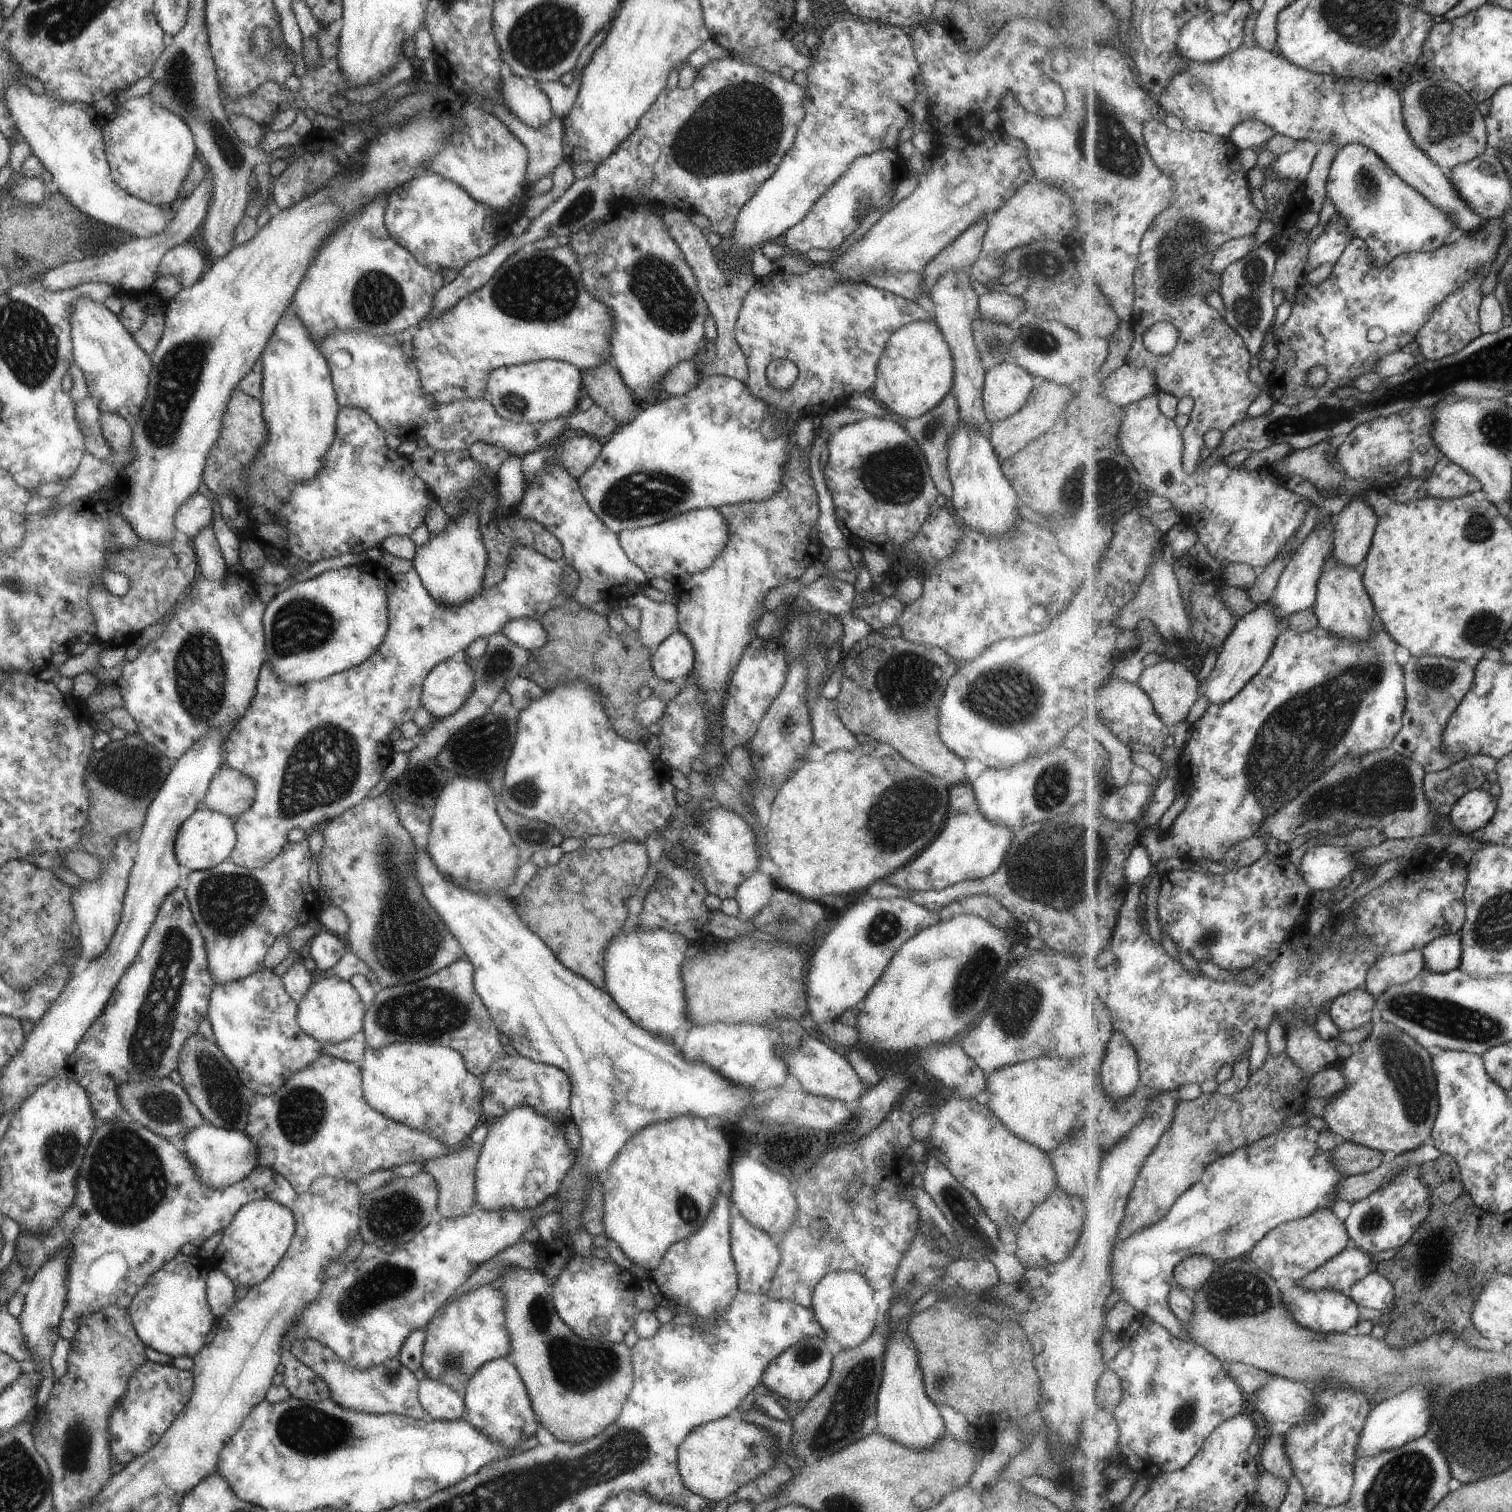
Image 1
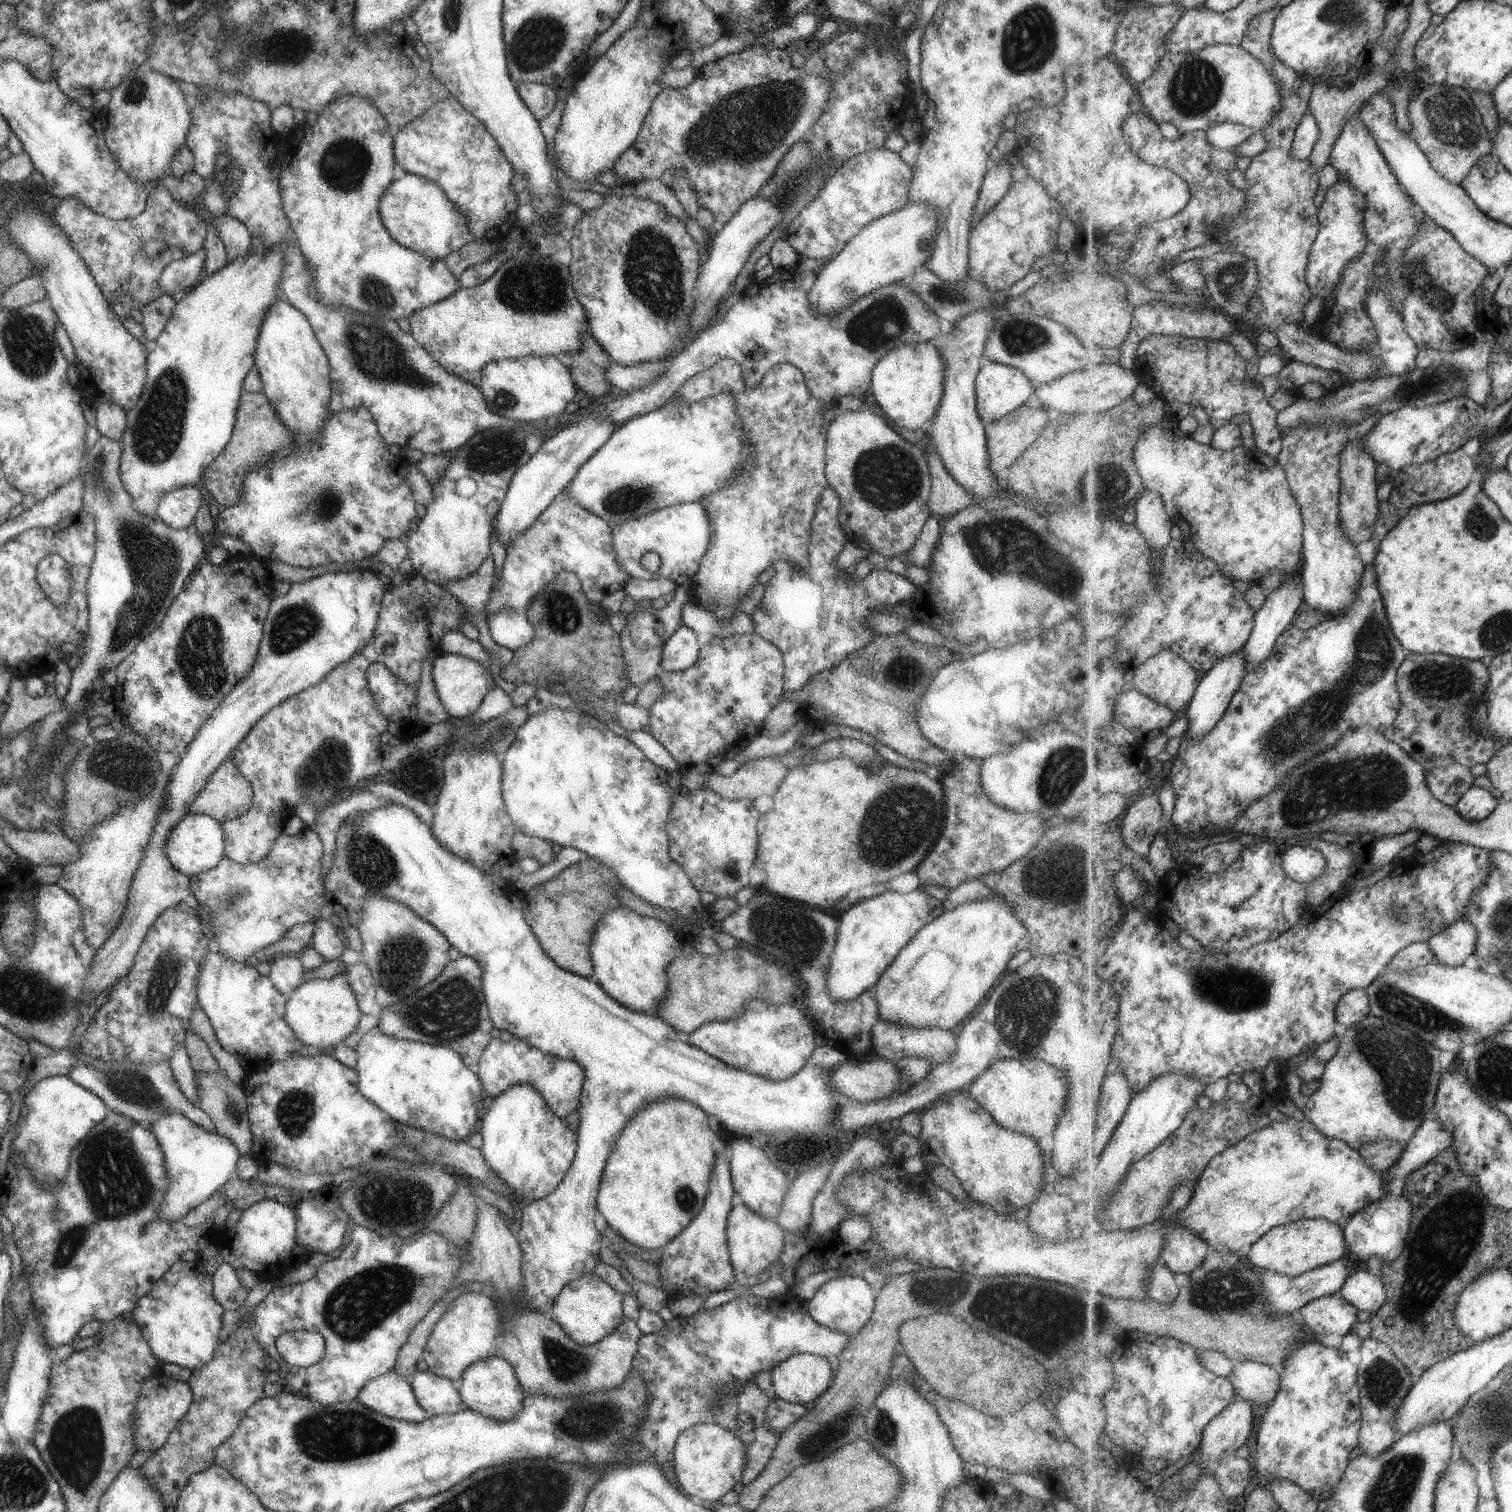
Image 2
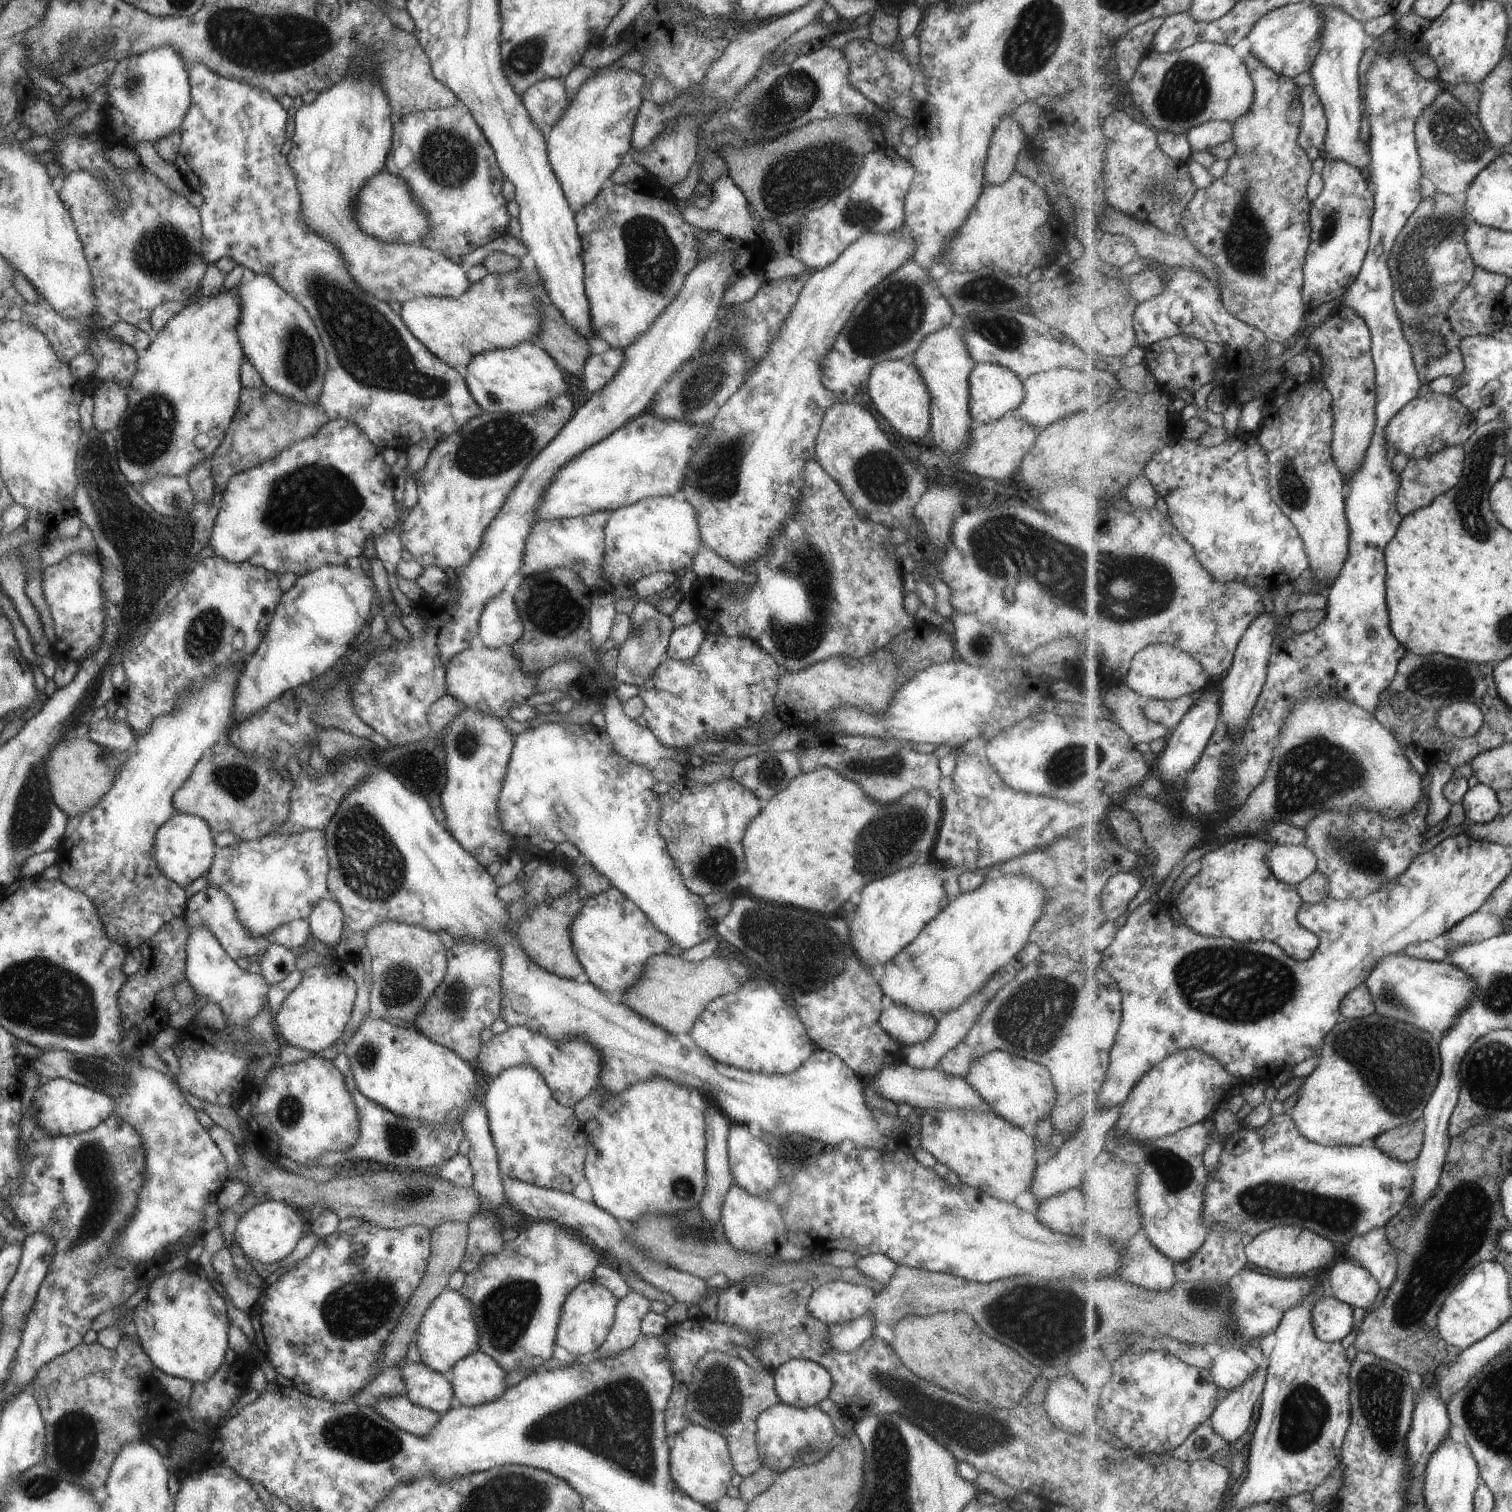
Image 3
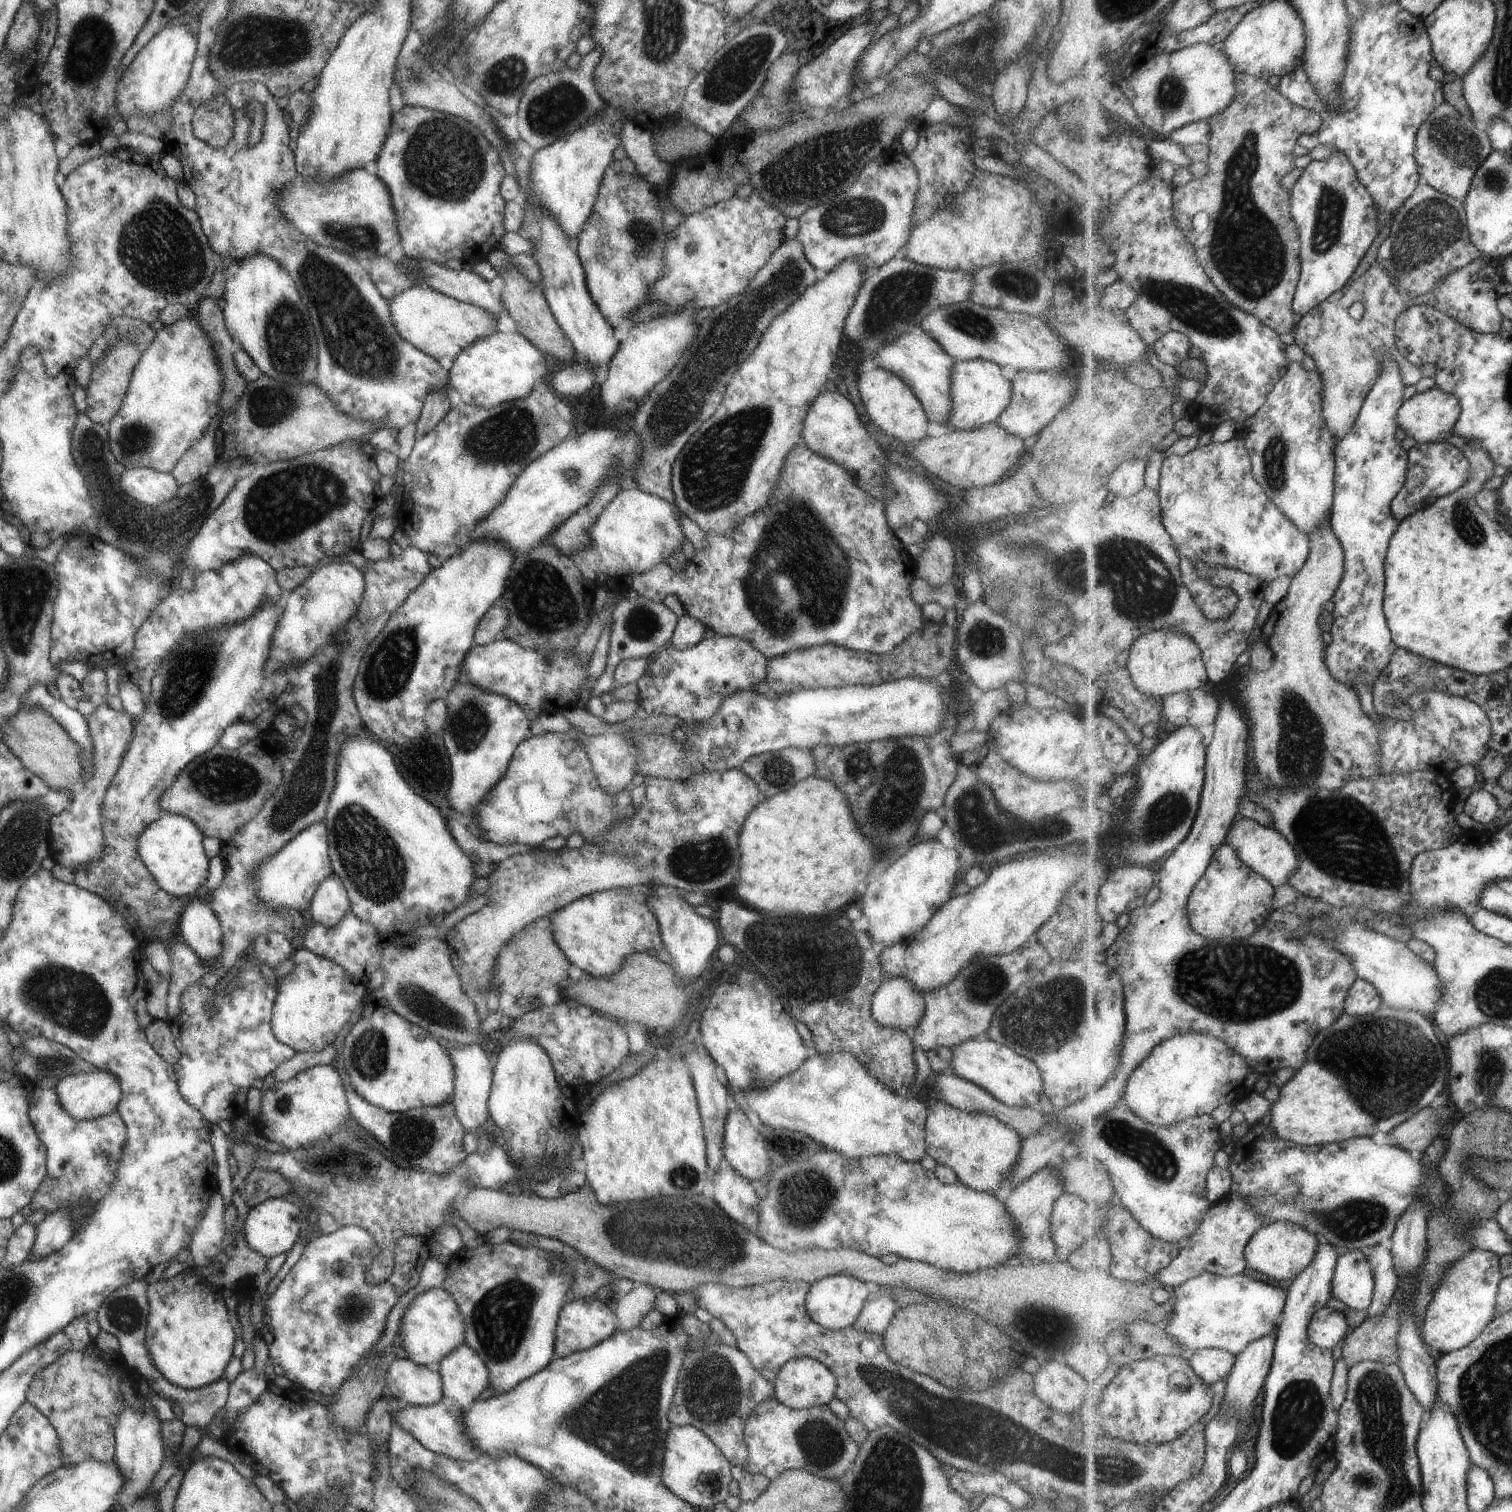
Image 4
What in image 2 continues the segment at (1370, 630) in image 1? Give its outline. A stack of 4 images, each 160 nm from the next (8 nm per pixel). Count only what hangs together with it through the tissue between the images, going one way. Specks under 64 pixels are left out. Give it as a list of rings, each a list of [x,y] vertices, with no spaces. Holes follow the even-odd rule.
[[[1333,422],[1324,429],[1318,426],[1311,429],[1306,425],[1299,426],[1289,434],[1283,434],[1281,438],[1282,451],[1277,459],[1287,473],[1291,490],[1297,497],[1304,516],[1301,576],[1305,604],[1333,618],[1355,604],[1362,588],[1361,578],[1367,567],[1357,554],[1356,544],[1346,534],[1346,525],[1340,512],[1342,452],[1350,441],[1351,434],[1347,430],[1339,430],[1336,422]]]

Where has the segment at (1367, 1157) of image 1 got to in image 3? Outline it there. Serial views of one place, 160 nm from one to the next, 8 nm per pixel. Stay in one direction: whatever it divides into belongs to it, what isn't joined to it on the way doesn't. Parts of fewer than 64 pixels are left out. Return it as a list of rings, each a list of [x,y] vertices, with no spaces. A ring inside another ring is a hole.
[[[1413,1123],[1394,1128],[1374,1140],[1374,1146],[1390,1157],[1408,1163],[1415,1161],[1424,1147],[1425,1131],[1421,1132]]]

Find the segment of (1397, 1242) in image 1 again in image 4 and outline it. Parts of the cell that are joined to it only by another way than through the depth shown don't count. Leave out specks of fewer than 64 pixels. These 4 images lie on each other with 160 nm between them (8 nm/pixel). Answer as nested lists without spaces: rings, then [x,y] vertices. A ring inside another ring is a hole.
[[[1384,1245],[1373,1247],[1366,1257],[1373,1269],[1376,1282],[1373,1300],[1367,1310],[1367,1318],[1382,1317],[1386,1315],[1399,1289],[1400,1274],[1393,1253]]]

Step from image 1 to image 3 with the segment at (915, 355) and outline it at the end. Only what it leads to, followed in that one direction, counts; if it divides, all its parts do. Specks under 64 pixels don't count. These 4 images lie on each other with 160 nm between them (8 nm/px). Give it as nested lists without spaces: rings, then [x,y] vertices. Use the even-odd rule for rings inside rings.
[[[906,359],[881,361],[870,368],[867,380],[867,394],[875,410],[887,420],[889,426],[905,438],[922,438],[929,424],[930,394],[920,379],[919,371]]]

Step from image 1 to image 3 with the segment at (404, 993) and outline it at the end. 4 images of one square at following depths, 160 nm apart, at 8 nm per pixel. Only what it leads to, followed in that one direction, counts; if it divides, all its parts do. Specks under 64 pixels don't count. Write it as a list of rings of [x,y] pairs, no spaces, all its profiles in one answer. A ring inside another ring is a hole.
[[[453,940],[453,946],[446,950],[443,978],[412,1023],[423,1036],[473,1065],[482,1043],[479,1032],[499,1017],[500,951],[490,941]]]

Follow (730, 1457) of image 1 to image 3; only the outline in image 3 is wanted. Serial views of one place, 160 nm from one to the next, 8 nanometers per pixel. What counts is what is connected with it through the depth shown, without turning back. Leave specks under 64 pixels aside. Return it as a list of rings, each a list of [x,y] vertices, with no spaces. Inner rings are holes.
[[[689,1423],[670,1440],[669,1472],[672,1483],[689,1498],[703,1506],[715,1504],[730,1486],[729,1480],[734,1474],[728,1453],[727,1441],[711,1429]]]

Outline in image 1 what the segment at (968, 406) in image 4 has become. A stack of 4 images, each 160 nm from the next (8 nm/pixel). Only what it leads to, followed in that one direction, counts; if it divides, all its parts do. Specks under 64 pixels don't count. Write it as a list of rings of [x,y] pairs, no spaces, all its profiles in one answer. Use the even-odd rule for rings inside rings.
[[[1009,360],[997,363],[984,372],[982,407],[991,425],[1023,406],[1033,388],[1033,377]]]

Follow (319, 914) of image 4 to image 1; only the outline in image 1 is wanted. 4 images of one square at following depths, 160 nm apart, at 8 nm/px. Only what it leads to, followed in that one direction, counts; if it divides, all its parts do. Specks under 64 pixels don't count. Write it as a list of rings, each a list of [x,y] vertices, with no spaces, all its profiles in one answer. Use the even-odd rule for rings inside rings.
[[[323,931],[310,938],[303,953],[311,957],[316,968],[327,970],[335,966],[346,951],[346,945],[341,943],[339,938],[333,936],[329,931]]]

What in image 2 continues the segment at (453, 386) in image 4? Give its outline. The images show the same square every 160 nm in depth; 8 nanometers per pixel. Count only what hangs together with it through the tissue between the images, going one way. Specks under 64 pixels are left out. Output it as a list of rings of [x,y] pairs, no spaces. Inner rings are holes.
[[[527,355],[488,362],[481,369],[477,386],[491,412],[520,424],[537,423],[563,414],[575,394],[568,369],[556,357],[550,356]]]

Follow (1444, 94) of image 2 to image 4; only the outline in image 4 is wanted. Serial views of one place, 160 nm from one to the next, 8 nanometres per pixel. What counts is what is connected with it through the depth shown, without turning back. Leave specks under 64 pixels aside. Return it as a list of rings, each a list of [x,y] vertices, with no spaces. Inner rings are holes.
[[[1450,102],[1437,107],[1423,122],[1417,135],[1417,155],[1421,185],[1431,185],[1439,192],[1464,201],[1474,186],[1479,167],[1494,151],[1491,140],[1472,115],[1461,114]]]

